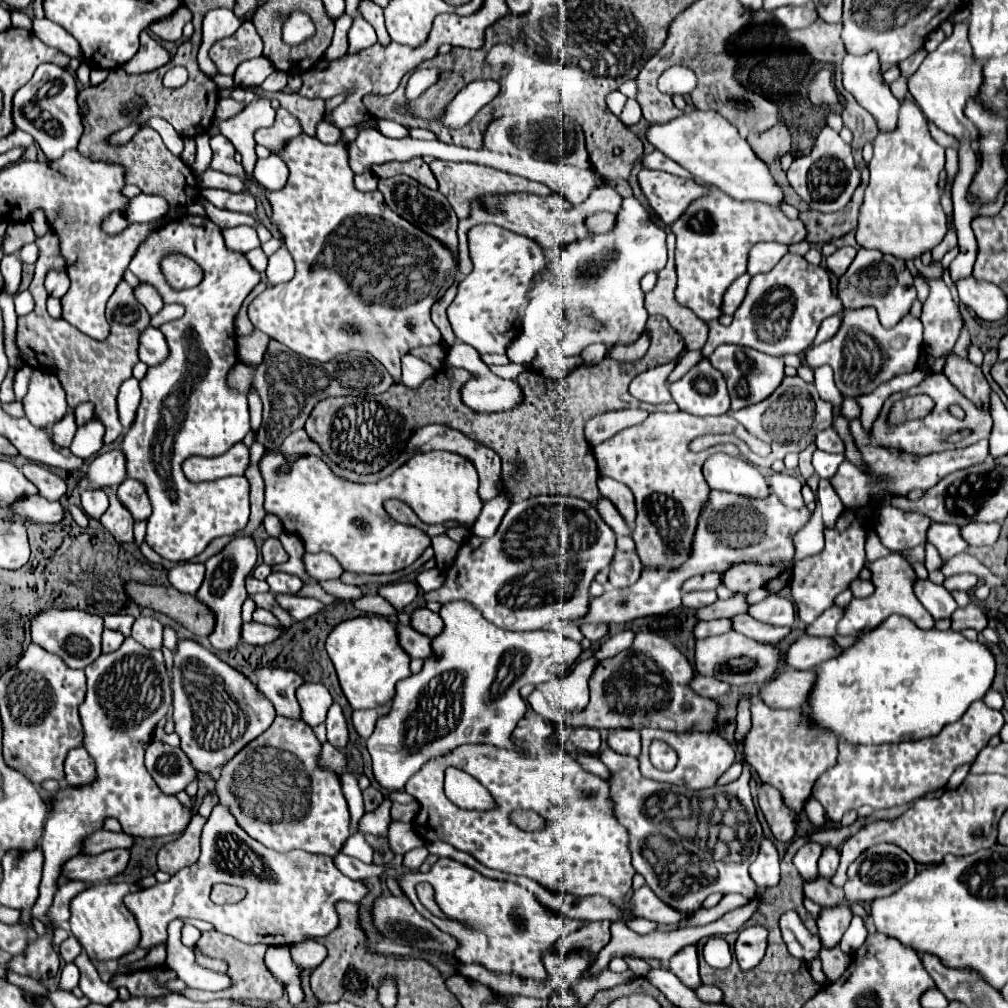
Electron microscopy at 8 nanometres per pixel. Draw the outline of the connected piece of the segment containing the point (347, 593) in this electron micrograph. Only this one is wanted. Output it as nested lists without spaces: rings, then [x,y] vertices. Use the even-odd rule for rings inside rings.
[[[320,580],[318,584],[320,584],[328,594],[332,594],[332,596],[336,596],[336,598],[340,598],[340,600],[362,598],[360,588],[348,586],[348,584],[344,584],[344,582],[340,582],[340,580]]]

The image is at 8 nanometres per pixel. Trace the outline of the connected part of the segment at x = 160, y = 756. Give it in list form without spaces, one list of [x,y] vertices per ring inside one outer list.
[[[158,740],[150,742],[146,748],[146,770],[166,796],[176,796],[186,790],[198,774],[182,748],[174,748]]]

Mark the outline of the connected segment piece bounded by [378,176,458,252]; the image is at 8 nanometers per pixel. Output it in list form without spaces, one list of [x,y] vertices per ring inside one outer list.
[[[392,176],[392,178],[386,178],[386,180],[378,180],[378,190],[384,194],[386,204],[398,216],[402,216],[402,218],[410,220],[414,226],[430,232],[430,236],[434,236],[434,238],[442,240],[446,246],[450,246],[452,252],[458,250],[458,240],[456,240],[458,218],[454,214],[454,208],[446,200],[446,196],[442,196],[438,190],[430,190],[430,188],[418,184],[410,176]]]

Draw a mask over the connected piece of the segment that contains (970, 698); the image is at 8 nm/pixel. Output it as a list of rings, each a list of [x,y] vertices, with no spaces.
[[[890,616],[878,630],[860,636],[838,660],[816,668],[818,682],[810,694],[810,716],[818,726],[830,728],[852,744],[884,744],[936,736],[946,724],[956,722],[974,700],[982,700],[996,674],[994,654],[978,640],[966,640],[954,630],[922,630],[906,616]]]

